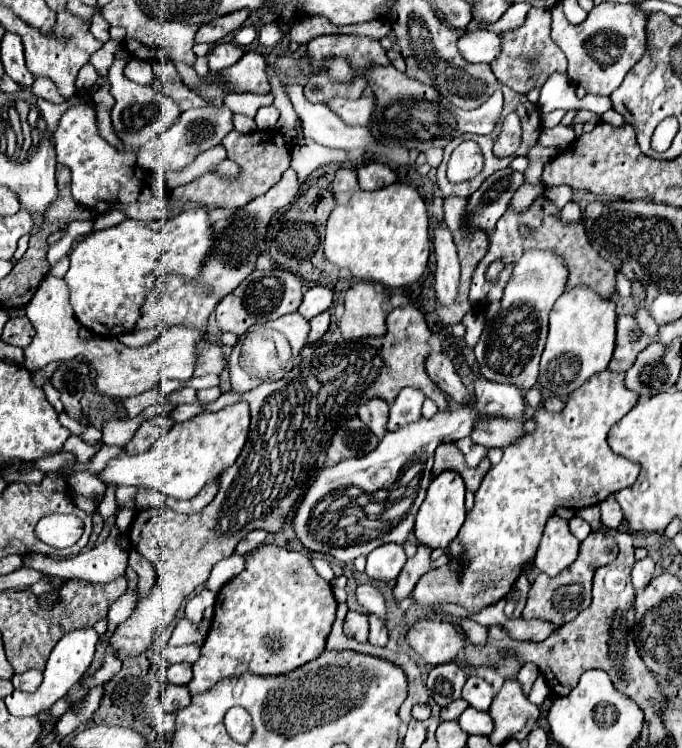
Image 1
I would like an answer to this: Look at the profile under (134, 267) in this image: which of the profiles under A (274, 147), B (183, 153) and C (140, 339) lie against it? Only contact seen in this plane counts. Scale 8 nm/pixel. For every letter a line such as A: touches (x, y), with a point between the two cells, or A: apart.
A: touches (200, 204)
B: apart
C: touches (127, 332)

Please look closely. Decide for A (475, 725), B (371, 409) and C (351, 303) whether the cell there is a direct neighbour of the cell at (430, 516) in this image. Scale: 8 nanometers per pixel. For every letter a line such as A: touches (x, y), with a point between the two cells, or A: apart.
A: apart
B: apart
C: apart

